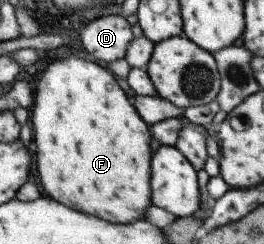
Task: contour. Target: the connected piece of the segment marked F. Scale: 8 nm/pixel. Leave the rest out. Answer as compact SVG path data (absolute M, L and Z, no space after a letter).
M75 54L49 61L50 65L41 73L42 78L40 78L35 89L34 102L30 108L30 112L32 112L30 127L32 128L34 161L36 166L38 166L38 174L40 174L40 182L44 192L56 202L62 203L72 210L94 215L111 223L134 223L144 220L146 210L150 208L150 205L153 205L151 201L151 158L153 157L153 153L150 151L151 134L150 127L138 114L131 99L128 97L127 88L118 85L116 77L109 70L100 67L97 62L88 62L84 58L78 58Z

